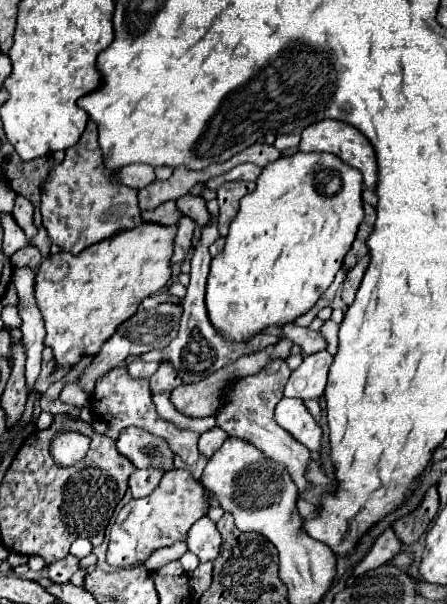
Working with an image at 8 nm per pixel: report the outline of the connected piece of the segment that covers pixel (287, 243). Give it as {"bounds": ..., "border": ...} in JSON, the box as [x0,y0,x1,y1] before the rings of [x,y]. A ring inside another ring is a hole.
{"bounds":[205,152,363,342],"border":[[[295,152],[293,156],[281,156],[279,160],[269,162],[261,170],[257,188],[241,198],[241,210],[231,222],[223,252],[211,262],[205,300],[209,318],[217,330],[243,342],[243,338],[249,338],[267,326],[293,322],[319,300],[343,266],[343,258],[351,250],[357,226],[363,220],[361,184],[363,178],[359,170],[327,152]]]}

